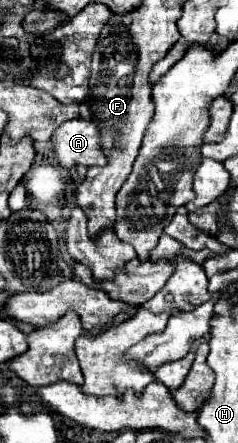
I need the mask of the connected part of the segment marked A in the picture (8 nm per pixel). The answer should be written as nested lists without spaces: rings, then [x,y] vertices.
[[[73,118],[61,124],[53,134],[55,142],[55,156],[63,168],[71,168],[77,164],[83,166],[101,166],[107,164],[103,148],[101,148],[101,134],[91,120]]]

